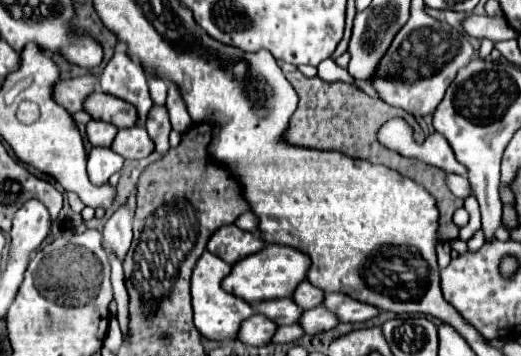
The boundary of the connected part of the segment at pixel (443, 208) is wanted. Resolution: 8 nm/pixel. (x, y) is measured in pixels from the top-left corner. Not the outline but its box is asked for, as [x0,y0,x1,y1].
[287,70,463,242]

